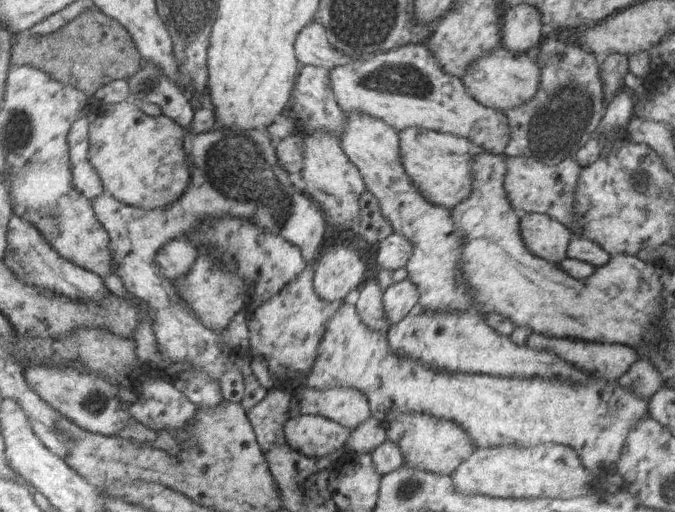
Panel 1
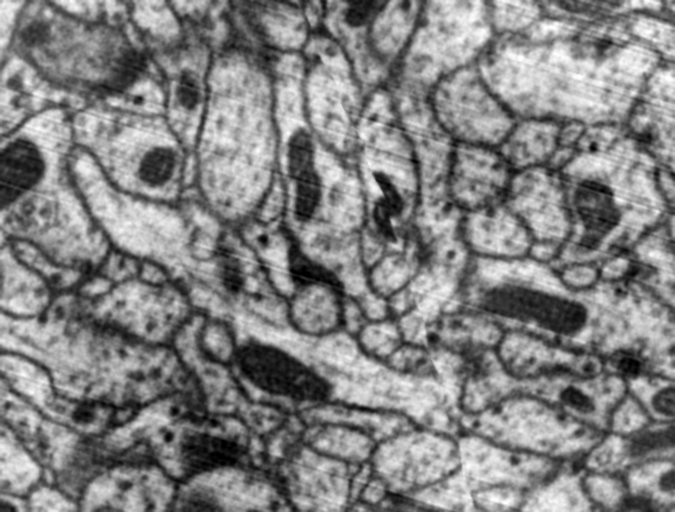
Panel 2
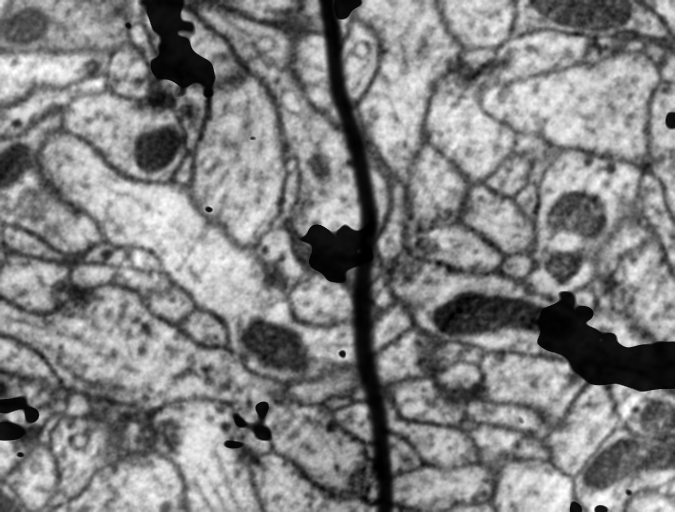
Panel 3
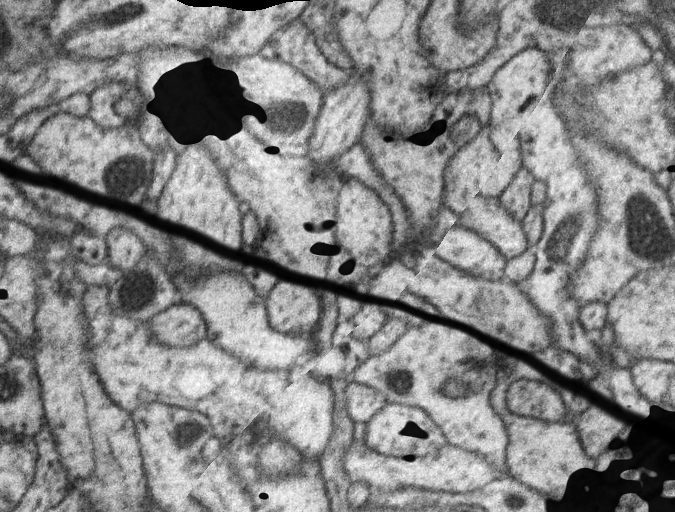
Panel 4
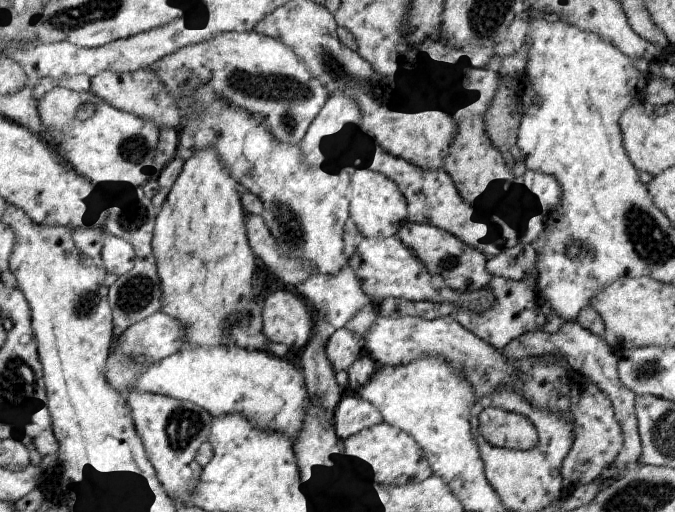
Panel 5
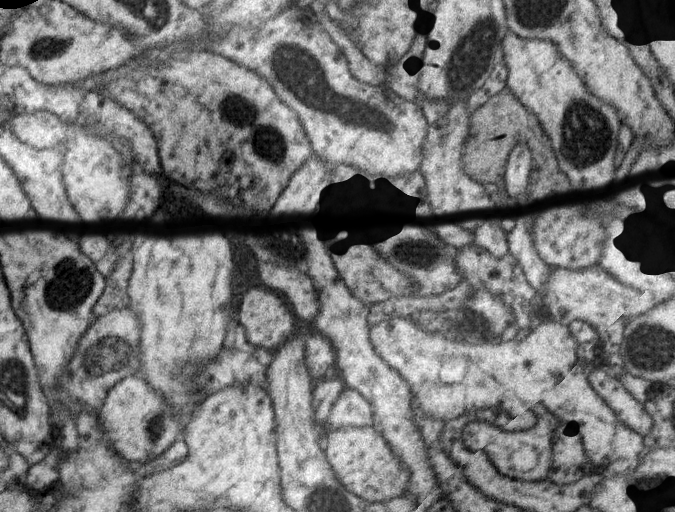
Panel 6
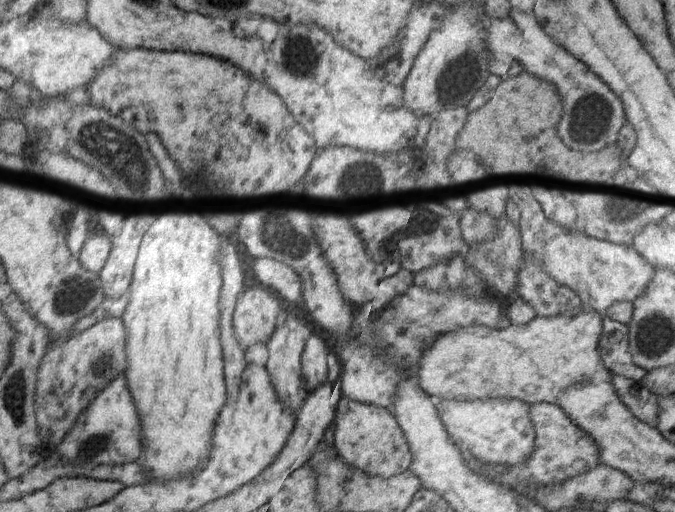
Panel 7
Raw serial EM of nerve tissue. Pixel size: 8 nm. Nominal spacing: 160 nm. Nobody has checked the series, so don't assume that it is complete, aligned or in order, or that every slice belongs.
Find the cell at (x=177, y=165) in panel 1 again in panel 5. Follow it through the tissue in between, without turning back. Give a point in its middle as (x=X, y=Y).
(x=113, y=150)

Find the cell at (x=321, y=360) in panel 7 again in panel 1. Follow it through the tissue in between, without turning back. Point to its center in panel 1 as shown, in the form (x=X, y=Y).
(x=399, y=300)

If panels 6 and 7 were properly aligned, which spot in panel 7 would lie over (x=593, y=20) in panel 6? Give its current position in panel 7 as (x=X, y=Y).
(x=615, y=16)

